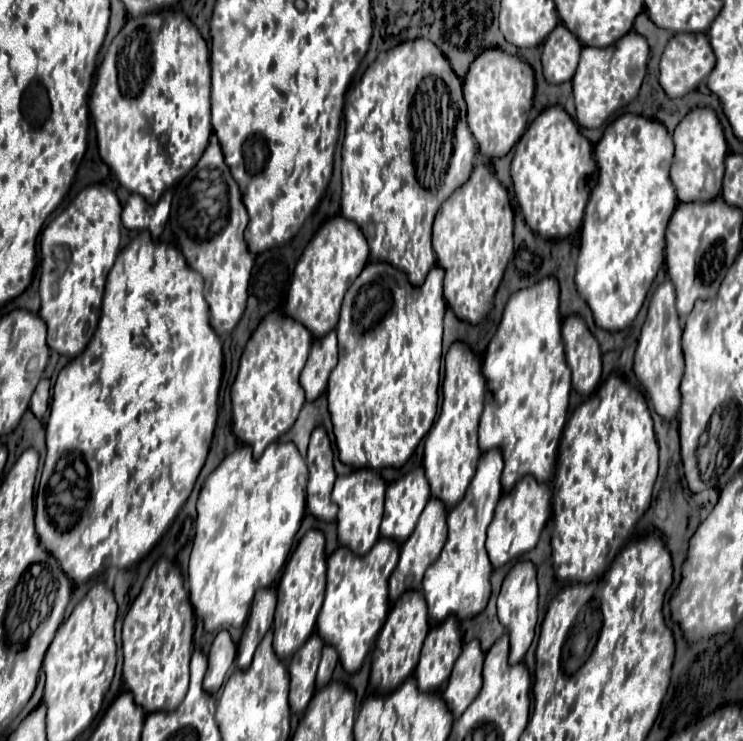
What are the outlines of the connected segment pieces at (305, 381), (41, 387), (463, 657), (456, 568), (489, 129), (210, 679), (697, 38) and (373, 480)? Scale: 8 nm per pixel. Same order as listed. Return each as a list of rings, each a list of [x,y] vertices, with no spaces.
[[[330,331],[328,335],[314,339],[306,367],[300,375],[300,385],[306,391],[306,399],[314,401],[318,395],[326,391],[328,375],[338,363],[338,343],[336,343],[336,331]]]
[[[40,379],[38,387],[36,387],[34,395],[32,395],[32,401],[30,401],[30,409],[38,419],[42,419],[42,415],[48,409],[48,403],[50,403],[50,381]]]
[[[480,641],[466,643],[462,647],[460,657],[454,663],[452,675],[442,693],[444,701],[448,703],[448,707],[456,719],[464,713],[468,703],[472,703],[472,699],[480,691],[482,663],[484,663],[484,651],[480,649]]]
[[[490,449],[486,453],[482,453],[480,457],[480,467],[472,479],[472,487],[468,487],[468,495],[464,495],[464,499],[448,513],[448,539],[446,545],[440,553],[440,557],[428,567],[426,575],[424,575],[424,583],[422,583],[422,593],[426,597],[428,603],[428,615],[432,621],[444,621],[448,615],[456,615],[460,621],[474,617],[476,613],[480,613],[490,597],[490,575],[492,575],[492,565],[488,561],[486,549],[484,549],[484,541],[486,541],[486,527],[492,521],[492,513],[494,507],[502,495],[502,485],[500,485],[500,473],[502,473],[502,455],[498,449]]]
[[[502,49],[482,51],[464,77],[464,99],[468,105],[468,127],[486,157],[504,157],[522,137],[534,95],[534,71],[516,55]]]
[[[220,631],[212,643],[210,653],[208,653],[208,671],[204,677],[204,689],[208,693],[214,695],[220,689],[234,659],[236,659],[236,645],[234,645],[230,633]]]
[[[676,33],[668,41],[668,45],[662,53],[662,59],[660,59],[660,77],[658,77],[660,85],[670,99],[682,97],[688,91],[698,87],[698,83],[712,71],[714,63],[716,63],[714,51],[708,43],[706,33]]]
[[[356,469],[350,475],[342,475],[334,483],[332,499],[338,503],[338,541],[352,549],[354,555],[366,555],[372,545],[380,537],[380,521],[384,513],[384,491],[386,481],[380,477],[378,471],[372,469]]]

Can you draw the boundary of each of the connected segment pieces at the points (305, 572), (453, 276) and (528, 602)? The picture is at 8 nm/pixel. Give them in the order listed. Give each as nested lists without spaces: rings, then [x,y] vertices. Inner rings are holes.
[[[310,529],[296,545],[294,553],[290,555],[280,583],[277,587],[277,605],[272,625],[273,648],[280,659],[292,657],[304,645],[304,639],[312,635],[316,627],[316,617],[322,607],[326,589],[327,558],[325,555],[325,537],[322,531]]]
[[[476,165],[470,179],[458,187],[438,209],[432,247],[437,264],[444,267],[444,297],[458,319],[478,323],[492,307],[506,263],[514,256],[514,212],[508,191],[486,165]]]
[[[518,561],[506,575],[500,595],[498,595],[498,619],[508,629],[510,635],[510,659],[512,663],[522,661],[534,639],[534,627],[538,621],[538,587],[536,587],[536,567],[532,561]]]

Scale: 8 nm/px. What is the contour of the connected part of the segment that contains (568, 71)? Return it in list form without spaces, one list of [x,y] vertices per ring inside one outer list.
[[[562,23],[556,25],[556,29],[546,37],[542,43],[542,67],[544,67],[544,77],[548,83],[564,83],[570,81],[578,57],[580,57],[580,41],[572,31],[568,31]]]

